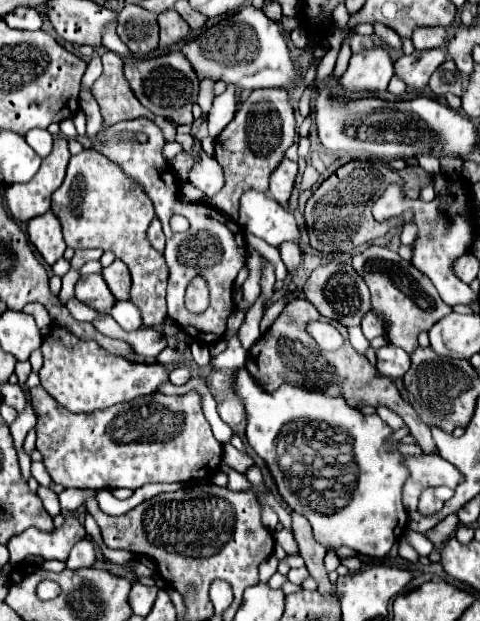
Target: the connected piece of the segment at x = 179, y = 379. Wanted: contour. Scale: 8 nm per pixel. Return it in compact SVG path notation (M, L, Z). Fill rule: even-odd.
M175 367L171 373L169 373L169 379L173 385L185 385L189 379L191 379L191 373L187 367Z

